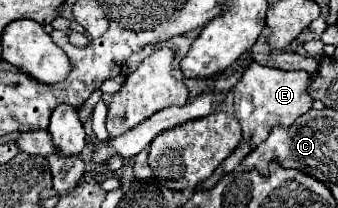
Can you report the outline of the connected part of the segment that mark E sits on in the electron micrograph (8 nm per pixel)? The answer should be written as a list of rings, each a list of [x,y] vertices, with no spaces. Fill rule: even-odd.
[[[251,62],[251,66],[245,70],[243,78],[233,88],[235,94],[235,118],[239,120],[243,128],[243,140],[255,148],[259,146],[273,126],[289,128],[301,114],[311,110],[313,98],[307,94],[311,84],[311,76],[305,70],[275,70],[269,66],[259,66]]]

